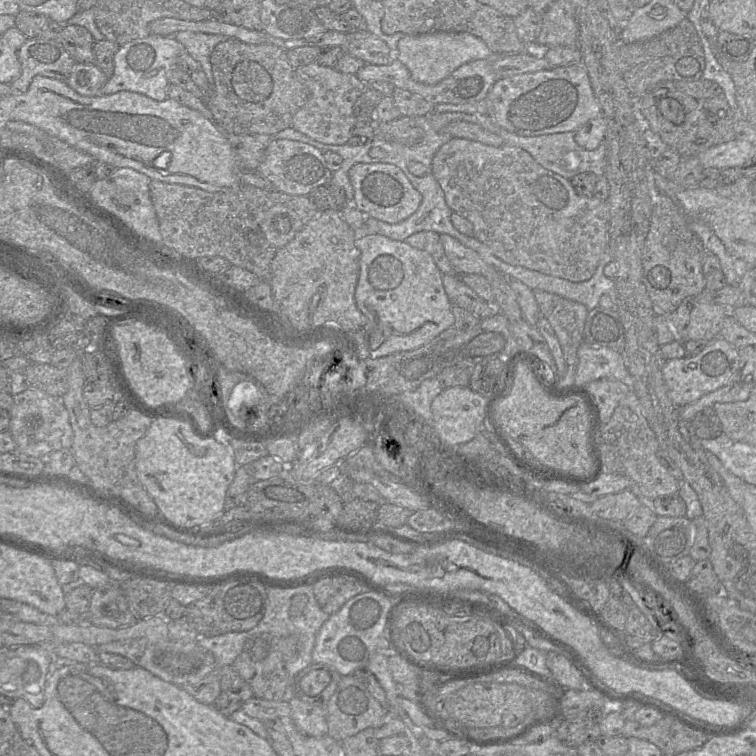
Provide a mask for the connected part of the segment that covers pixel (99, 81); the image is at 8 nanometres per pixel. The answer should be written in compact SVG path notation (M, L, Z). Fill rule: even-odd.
M76 62L66 83L82 96L101 95L107 77L95 63Z

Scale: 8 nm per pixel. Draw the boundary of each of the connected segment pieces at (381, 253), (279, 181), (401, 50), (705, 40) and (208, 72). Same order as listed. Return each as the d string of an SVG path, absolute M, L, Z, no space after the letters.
M358 234L355 244L360 250L360 269L354 298L358 309L366 317L366 323L350 334L359 347L361 358L376 359L417 349L454 325L452 304L443 286L443 274L430 254L405 241L379 234Z
M273 139L267 146L257 170L276 191L296 196L308 196L318 186L328 183L333 172L328 168L323 152L316 147L295 140Z
M433 32L405 35L398 41L396 59L420 83L435 85L448 77L461 65L488 58L493 52L484 41L468 32Z
M699 31L699 39L703 46L705 57L705 69L702 79L717 83L724 91L729 106L733 111L737 111L737 100L735 85L732 77L723 69L713 53L713 43L703 31Z
M181 31L173 36L185 47L186 51L200 63L210 86L213 84L210 55L215 46L228 39L220 34Z

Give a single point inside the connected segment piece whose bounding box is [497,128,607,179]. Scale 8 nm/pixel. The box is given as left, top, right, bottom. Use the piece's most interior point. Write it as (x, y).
(558, 152)

